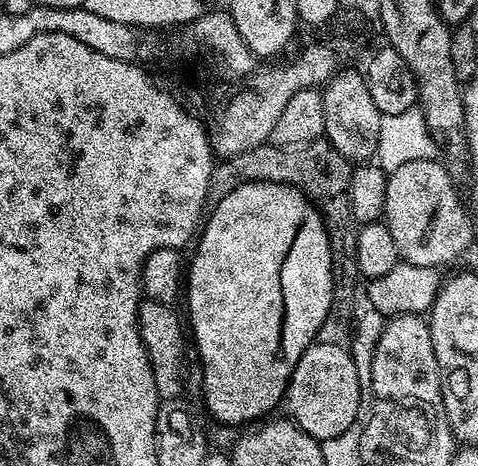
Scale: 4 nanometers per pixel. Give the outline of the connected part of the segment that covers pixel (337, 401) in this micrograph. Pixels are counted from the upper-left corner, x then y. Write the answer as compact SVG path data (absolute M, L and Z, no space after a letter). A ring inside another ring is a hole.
M311 343L297 362L286 388L285 406L295 425L321 442L332 439L357 423L360 410L359 376L349 349L345 346Z

